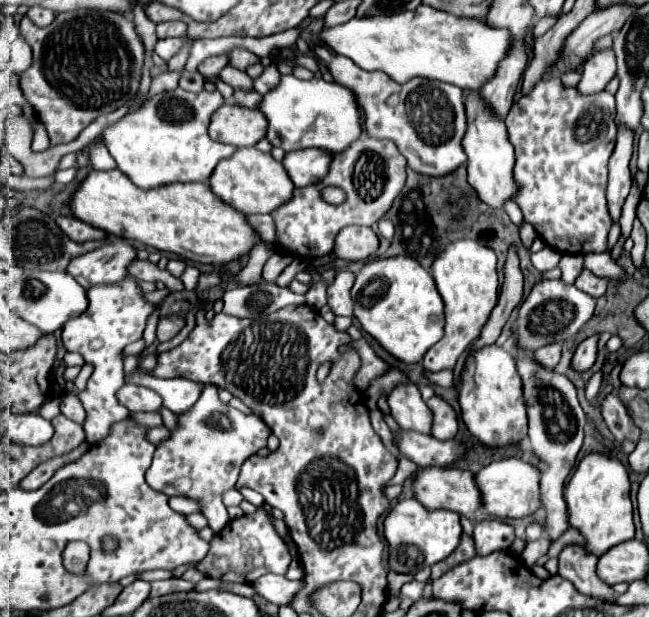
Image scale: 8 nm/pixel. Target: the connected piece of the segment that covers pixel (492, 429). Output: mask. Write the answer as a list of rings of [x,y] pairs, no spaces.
[[[493,344],[467,356],[467,366],[461,372],[459,406],[465,426],[485,446],[511,446],[527,438],[527,404],[523,398],[523,382],[517,376],[515,358],[505,348]]]

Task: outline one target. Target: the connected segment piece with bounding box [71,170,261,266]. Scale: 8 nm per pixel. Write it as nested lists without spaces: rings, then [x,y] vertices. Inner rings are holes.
[[[93,170],[71,200],[75,218],[115,234],[171,252],[187,262],[225,266],[251,254],[261,242],[259,232],[247,222],[245,214],[217,198],[209,184],[161,186],[161,190],[141,190],[121,170]]]

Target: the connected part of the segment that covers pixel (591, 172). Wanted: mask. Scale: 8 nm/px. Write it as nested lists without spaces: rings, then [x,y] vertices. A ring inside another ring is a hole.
[[[557,76],[537,82],[527,96],[513,102],[505,118],[509,142],[513,144],[517,156],[513,174],[521,186],[521,194],[517,194],[515,202],[519,204],[525,222],[537,230],[539,238],[561,254],[605,252],[607,248],[607,234],[613,224],[606,200],[609,156],[613,154],[617,138],[613,120],[615,98],[611,92],[601,90],[585,96],[577,88],[563,86]]]

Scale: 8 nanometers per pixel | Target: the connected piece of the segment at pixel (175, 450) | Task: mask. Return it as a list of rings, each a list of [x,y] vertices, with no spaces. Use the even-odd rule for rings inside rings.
[[[207,386],[201,398],[185,414],[177,416],[177,426],[169,438],[157,444],[153,464],[147,470],[147,484],[167,496],[197,500],[209,528],[217,534],[229,522],[227,508],[221,500],[223,492],[235,486],[241,464],[267,446],[269,434],[271,430],[261,418],[233,410],[219,400],[215,386]]]

